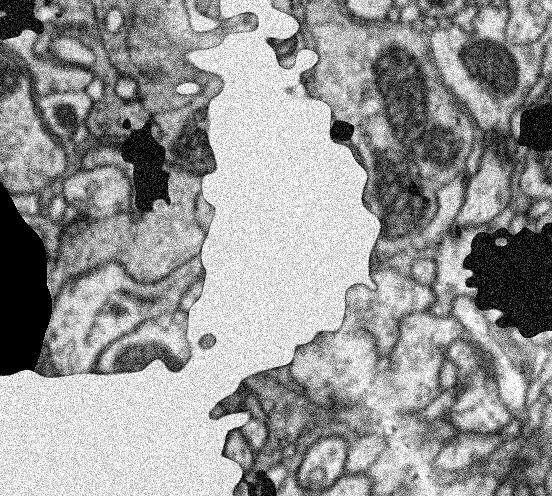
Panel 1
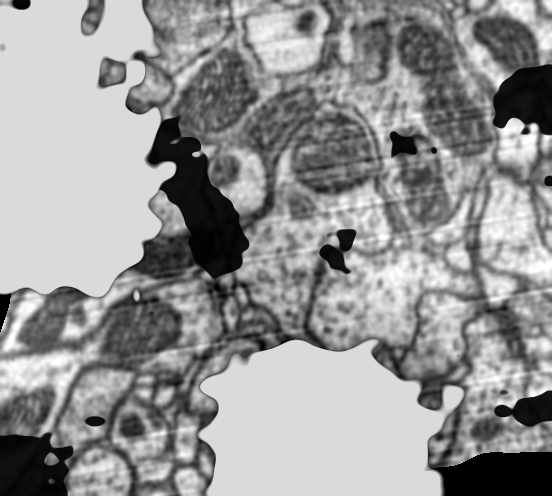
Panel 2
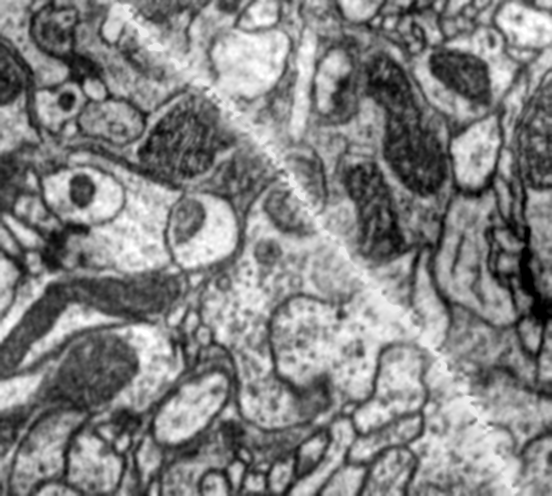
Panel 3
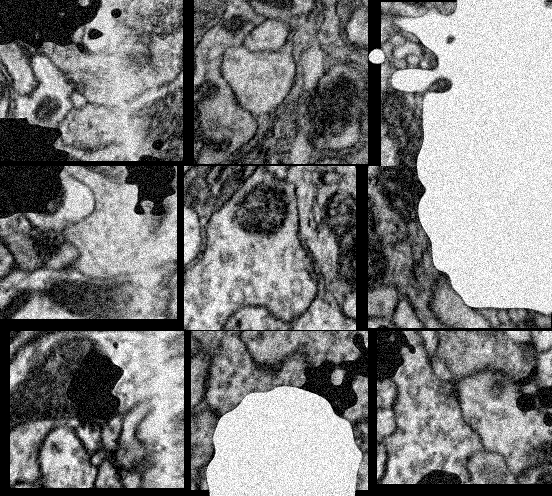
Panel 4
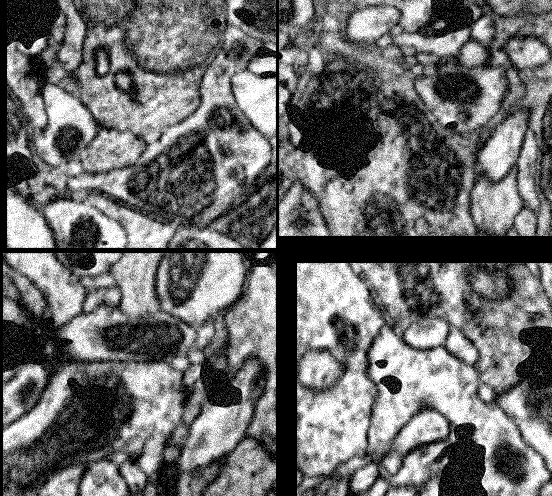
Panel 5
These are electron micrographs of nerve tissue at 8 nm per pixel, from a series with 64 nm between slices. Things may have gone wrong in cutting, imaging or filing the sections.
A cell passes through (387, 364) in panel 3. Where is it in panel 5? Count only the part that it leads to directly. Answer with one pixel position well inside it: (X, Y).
(426, 427)

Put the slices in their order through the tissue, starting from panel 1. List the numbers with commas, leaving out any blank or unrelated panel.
1, 2, 3, 4, 5

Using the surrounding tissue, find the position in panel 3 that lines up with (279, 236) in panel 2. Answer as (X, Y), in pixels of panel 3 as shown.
(244, 281)

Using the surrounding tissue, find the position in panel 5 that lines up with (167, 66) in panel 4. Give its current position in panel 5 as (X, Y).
(184, 101)

